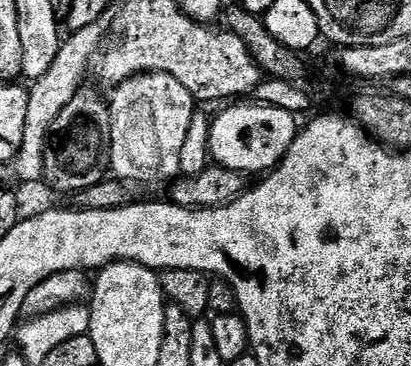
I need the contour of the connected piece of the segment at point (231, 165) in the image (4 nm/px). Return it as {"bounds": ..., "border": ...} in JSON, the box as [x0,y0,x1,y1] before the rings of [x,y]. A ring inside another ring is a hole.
{"bounds":[209,103,299,173],"border":[[[262,103],[231,107],[211,122],[209,154],[220,167],[235,173],[267,173],[282,161],[299,130],[296,116],[281,108]]]}

